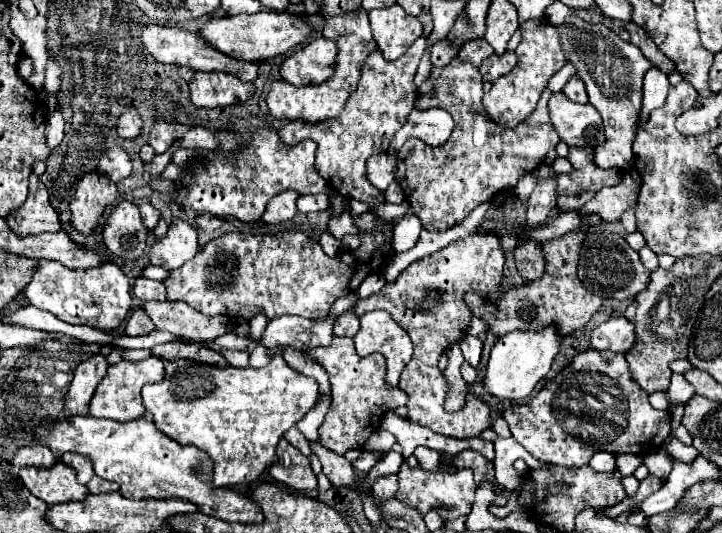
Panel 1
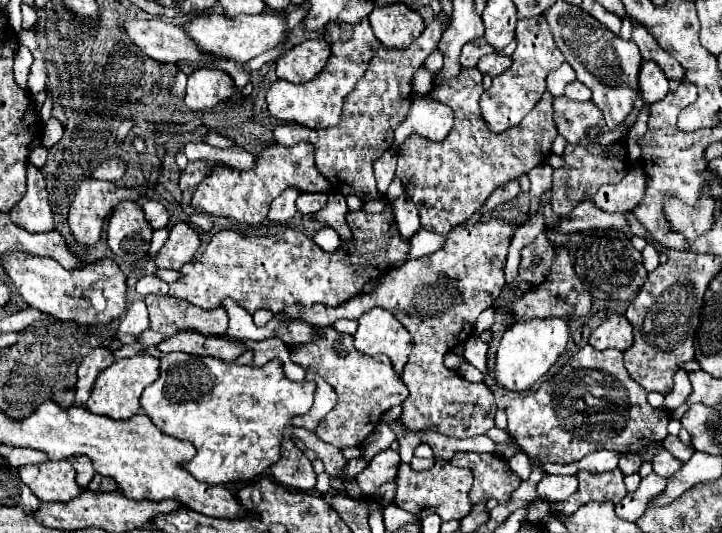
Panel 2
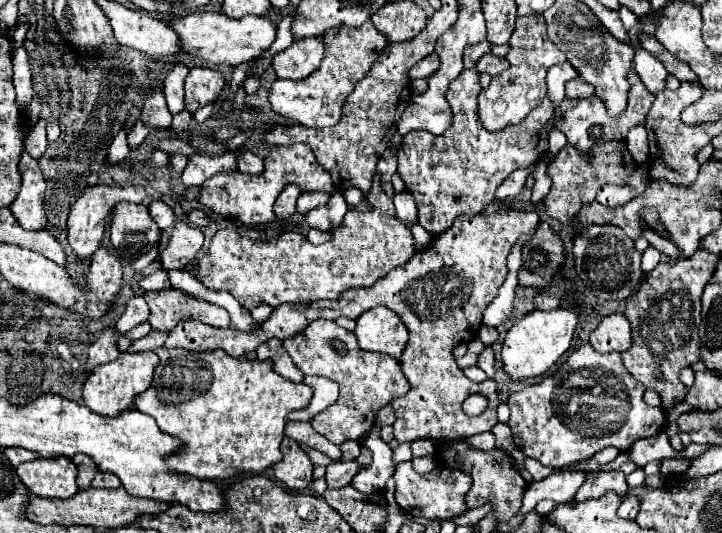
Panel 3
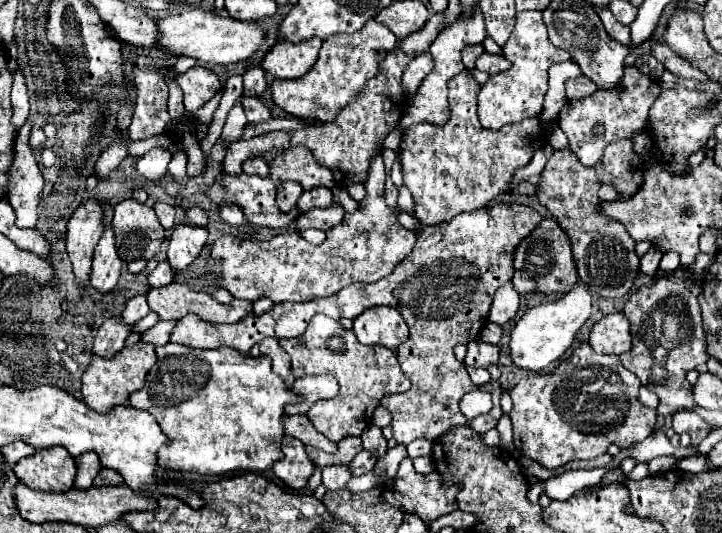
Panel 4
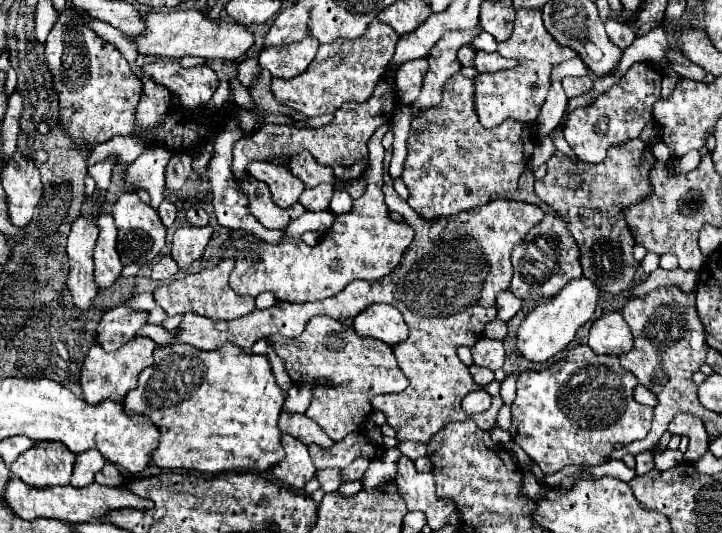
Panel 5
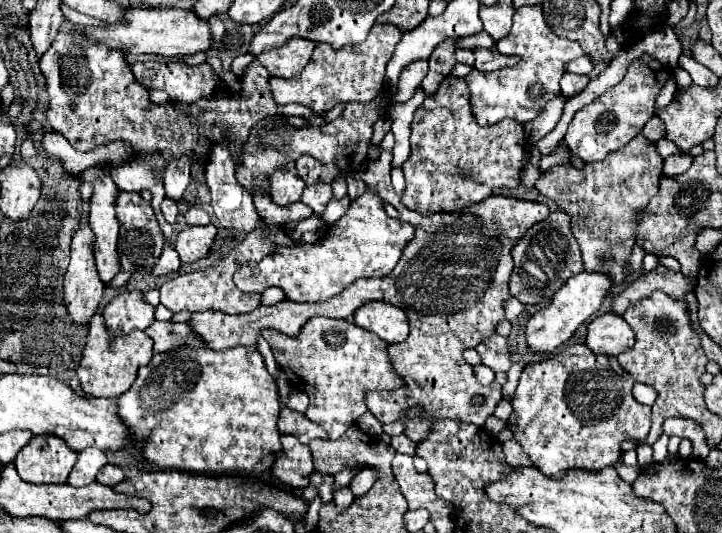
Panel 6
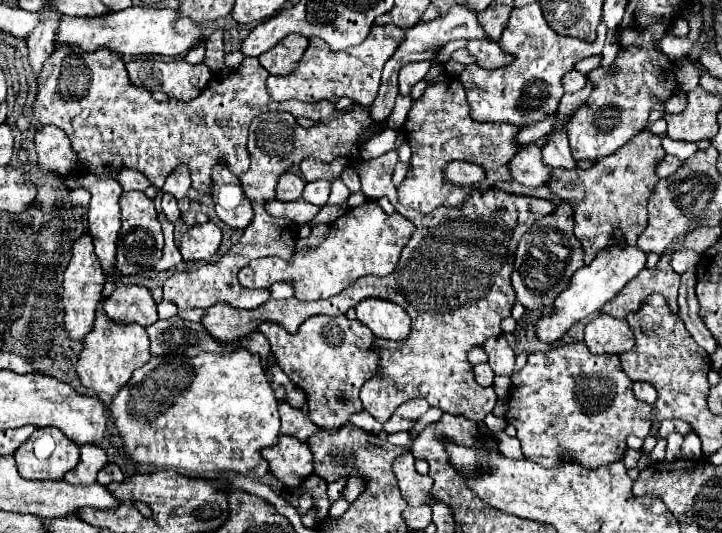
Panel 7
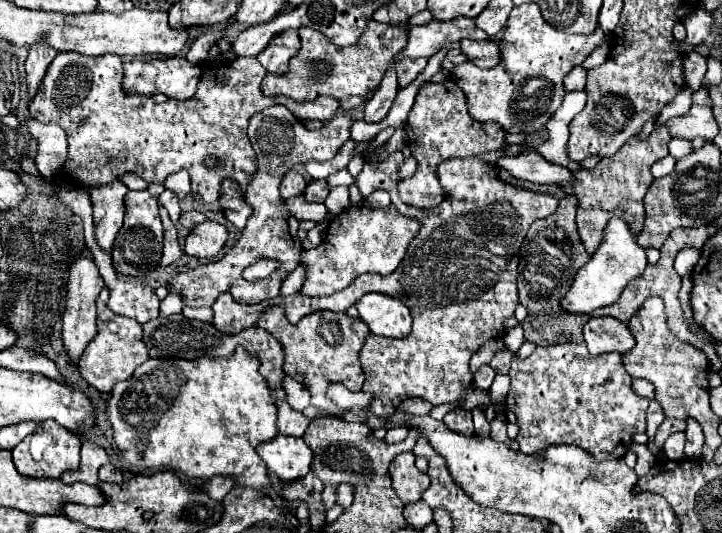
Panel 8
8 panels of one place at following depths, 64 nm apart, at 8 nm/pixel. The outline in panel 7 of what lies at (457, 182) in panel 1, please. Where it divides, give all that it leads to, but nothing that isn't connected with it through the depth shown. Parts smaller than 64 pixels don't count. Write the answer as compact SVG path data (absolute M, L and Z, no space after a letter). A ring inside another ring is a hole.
M446 80L428 86L424 94L414 100L404 130L412 148L410 162L414 170L414 176L406 176L406 180L398 186L398 200L406 208L432 212L438 206L460 206L464 202L468 192L456 188L454 184L446 184L446 180L440 176L448 160L472 160L486 166L488 178L484 184L480 184L482 188L494 186L498 180L512 178L508 172L508 162L518 152L518 146L512 144L512 136L516 136L518 128L500 122L480 124L472 120L464 88L458 80Z

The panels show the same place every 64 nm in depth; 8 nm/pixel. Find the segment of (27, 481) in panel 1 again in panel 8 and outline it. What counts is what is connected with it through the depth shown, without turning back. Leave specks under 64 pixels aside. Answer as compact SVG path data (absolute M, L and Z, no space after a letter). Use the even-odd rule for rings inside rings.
M46 420L40 426L44 432L52 434L54 442L46 448L46 452L42 454L40 460L34 460L28 450L30 438L22 440L12 450L14 466L18 468L20 474L30 476L30 478L60 478L62 472L76 468L76 464L80 462L82 440L76 432L56 424L54 420Z

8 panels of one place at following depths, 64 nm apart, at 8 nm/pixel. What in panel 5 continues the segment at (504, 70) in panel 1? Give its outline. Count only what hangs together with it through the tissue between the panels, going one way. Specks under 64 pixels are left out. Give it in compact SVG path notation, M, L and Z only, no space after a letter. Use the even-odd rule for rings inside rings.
M476 52L476 60L474 60L474 68L478 72L498 72L498 70L506 70L506 68L514 68L518 64L518 60L514 58L504 58L498 52Z

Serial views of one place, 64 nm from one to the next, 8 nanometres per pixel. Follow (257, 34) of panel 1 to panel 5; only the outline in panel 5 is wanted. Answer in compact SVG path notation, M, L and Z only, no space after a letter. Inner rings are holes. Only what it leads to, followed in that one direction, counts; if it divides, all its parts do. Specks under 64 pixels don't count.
M172 10L172 12L150 12L144 14L144 34L132 38L138 54L152 54L162 58L202 56L206 60L226 58L238 60L254 44L254 36L236 22L212 22L200 10Z

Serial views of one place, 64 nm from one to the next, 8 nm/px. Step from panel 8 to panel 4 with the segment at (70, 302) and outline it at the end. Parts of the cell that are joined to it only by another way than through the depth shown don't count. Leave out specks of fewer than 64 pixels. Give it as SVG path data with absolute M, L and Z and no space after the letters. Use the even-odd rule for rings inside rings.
M88 202L80 206L68 222L66 252L70 256L76 284L80 290L88 290L92 272L92 254L102 232L104 222L102 222L102 208L98 202Z

